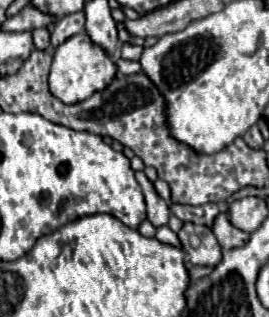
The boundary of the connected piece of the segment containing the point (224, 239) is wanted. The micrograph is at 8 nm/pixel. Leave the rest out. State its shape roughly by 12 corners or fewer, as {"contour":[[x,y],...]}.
{"contour":[[227,215],[215,219],[213,233],[223,249],[243,247],[249,233],[235,229]]}

